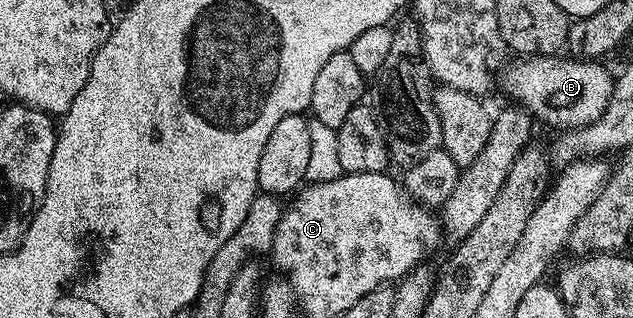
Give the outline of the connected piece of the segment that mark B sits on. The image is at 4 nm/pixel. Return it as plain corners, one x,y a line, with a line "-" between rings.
553,54
519,56
514,59
515,66
506,67
505,75
507,74
507,94
511,97
508,99
514,100
528,113
534,115
538,121
540,118
541,121
548,122
551,126
560,126
560,131
570,132
601,120
605,108
609,108
611,97
615,95
616,79
613,74
611,78
610,72
603,67
602,61
580,60
574,56
563,57

